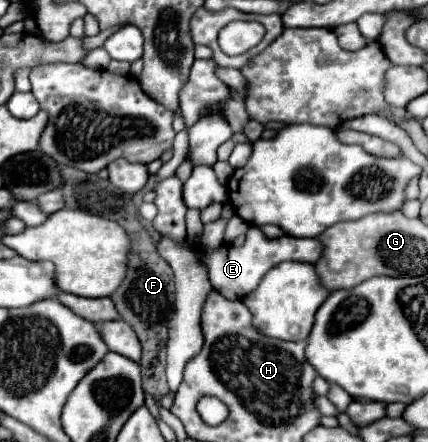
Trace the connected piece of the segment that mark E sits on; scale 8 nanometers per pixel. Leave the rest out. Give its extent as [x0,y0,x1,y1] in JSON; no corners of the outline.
[200,226,322,300]

